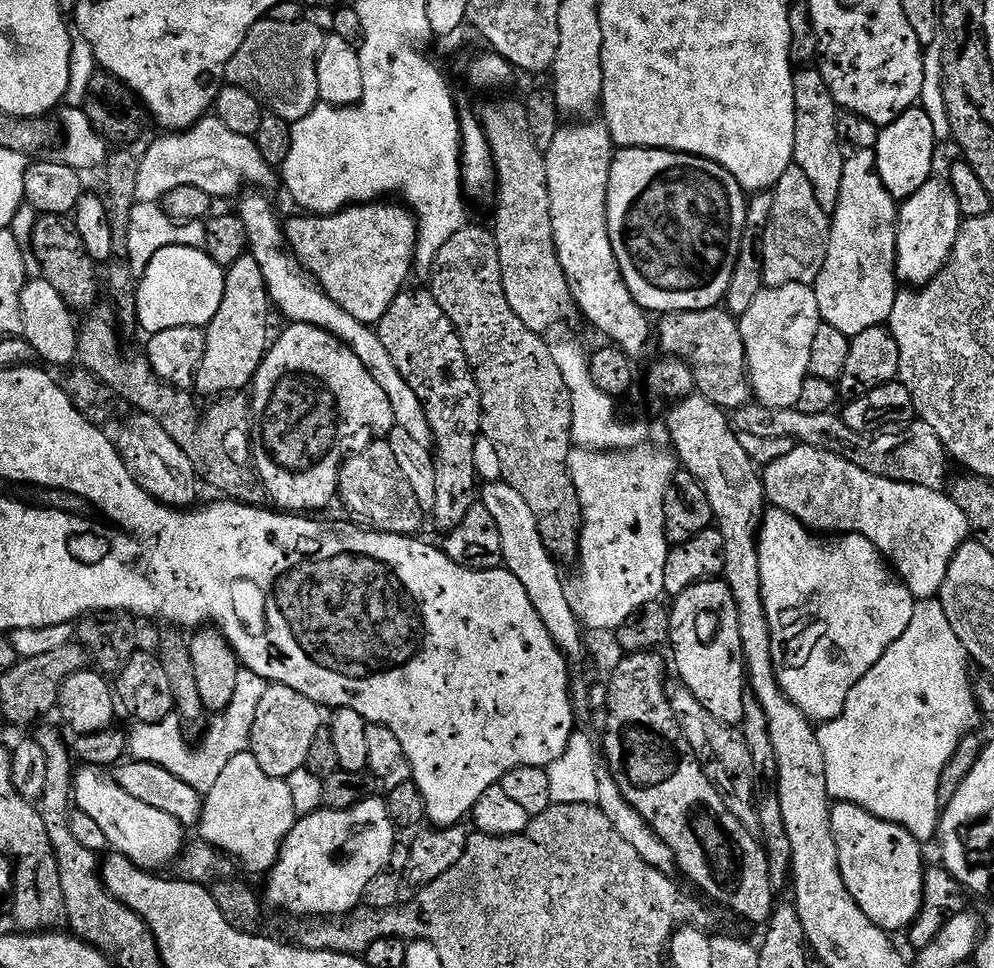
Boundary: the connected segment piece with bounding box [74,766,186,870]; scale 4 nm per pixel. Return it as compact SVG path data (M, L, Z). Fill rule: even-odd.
M89 766L81 767L75 773L75 807L90 814L90 818L94 818L98 826L102 826L109 845L130 858L130 862L134 862L139 868L164 870L168 863L169 867L177 853L185 847L185 825L180 824L178 818L165 814L163 810L154 810L154 806L146 806L143 802L138 802L138 798L130 798L130 794L126 794L126 790L122 790L115 779L104 780L104 776L103 771Z

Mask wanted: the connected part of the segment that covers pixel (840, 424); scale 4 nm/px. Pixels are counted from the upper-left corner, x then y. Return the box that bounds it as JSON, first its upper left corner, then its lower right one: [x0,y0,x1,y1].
[730,402,950,492]

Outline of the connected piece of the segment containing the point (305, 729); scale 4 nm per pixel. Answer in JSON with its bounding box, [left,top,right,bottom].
[251,683,322,780]

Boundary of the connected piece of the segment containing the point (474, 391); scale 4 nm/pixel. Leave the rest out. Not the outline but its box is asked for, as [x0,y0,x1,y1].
[378,291,481,534]

